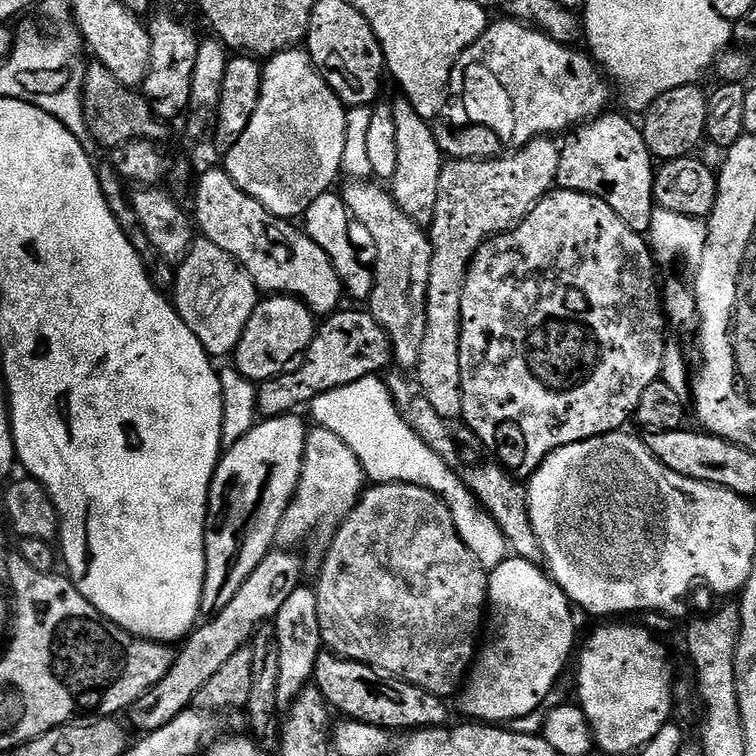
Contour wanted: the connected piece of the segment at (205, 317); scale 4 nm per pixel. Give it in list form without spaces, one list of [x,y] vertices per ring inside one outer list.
[[[203,238],[192,241],[192,247],[184,255],[174,272],[174,307],[186,326],[202,342],[209,357],[235,353],[238,342],[250,322],[258,303],[258,289],[248,273],[232,259],[226,250],[214,246]]]

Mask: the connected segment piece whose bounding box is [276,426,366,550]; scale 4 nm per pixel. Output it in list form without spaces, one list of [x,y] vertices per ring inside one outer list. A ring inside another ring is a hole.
[[[319,426],[313,427],[308,439],[304,441],[300,481],[296,487],[296,495],[292,497],[286,514],[282,514],[280,519],[276,544],[284,550],[299,549],[299,544],[307,536],[314,535],[319,528],[325,538],[335,536],[346,517],[356,509],[356,504],[365,491],[364,467],[354,450],[350,450],[350,446],[346,446],[346,442],[338,438],[338,434]]]

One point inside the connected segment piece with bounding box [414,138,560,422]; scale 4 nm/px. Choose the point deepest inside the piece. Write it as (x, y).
(479, 198)

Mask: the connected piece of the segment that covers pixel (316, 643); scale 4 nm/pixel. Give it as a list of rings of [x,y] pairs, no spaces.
[[[301,586],[286,598],[282,610],[278,610],[276,619],[276,637],[278,638],[278,702],[281,706],[292,704],[303,688],[309,687],[316,675],[316,660],[322,651],[320,623],[318,622],[318,602],[311,587]]]

